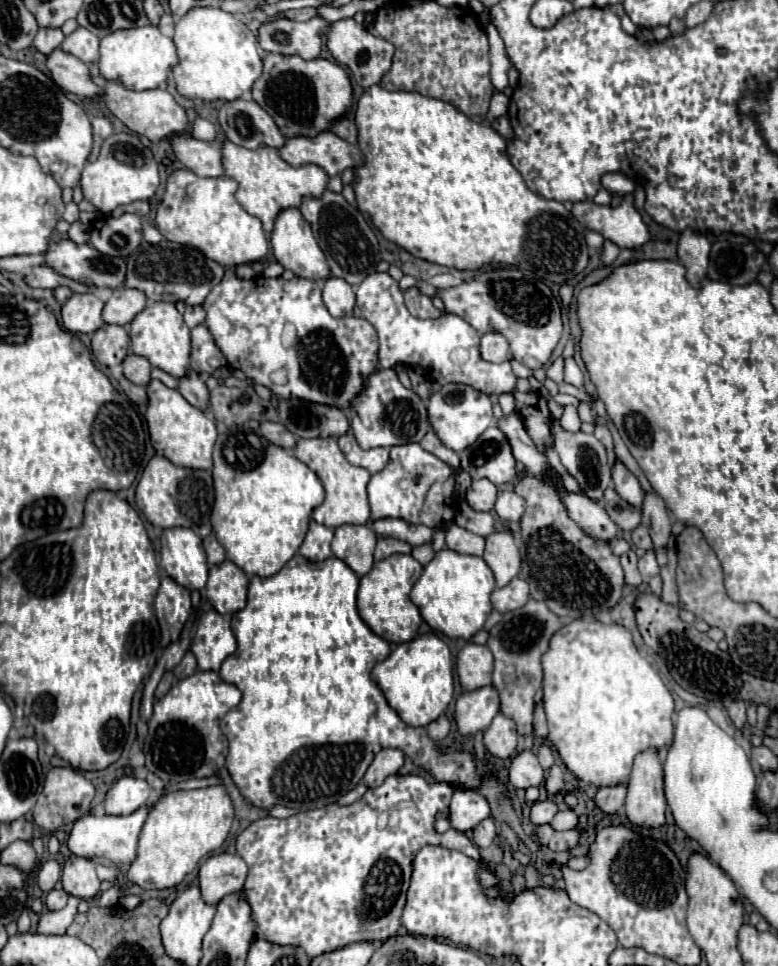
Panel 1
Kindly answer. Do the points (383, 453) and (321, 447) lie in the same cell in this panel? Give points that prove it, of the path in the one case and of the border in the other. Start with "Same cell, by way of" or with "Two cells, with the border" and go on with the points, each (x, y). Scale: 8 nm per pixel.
Two cells, with the border (338, 439), (339, 448), (345, 455), (345, 458), (353, 466), (364, 468), (372, 475)

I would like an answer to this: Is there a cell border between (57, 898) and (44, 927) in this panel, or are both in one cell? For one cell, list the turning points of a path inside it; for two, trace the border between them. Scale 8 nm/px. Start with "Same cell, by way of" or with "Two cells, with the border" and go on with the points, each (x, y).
Two cells, with the border (45, 911), (61, 910), (61, 908), (64, 908), (67, 905), (70, 896)

